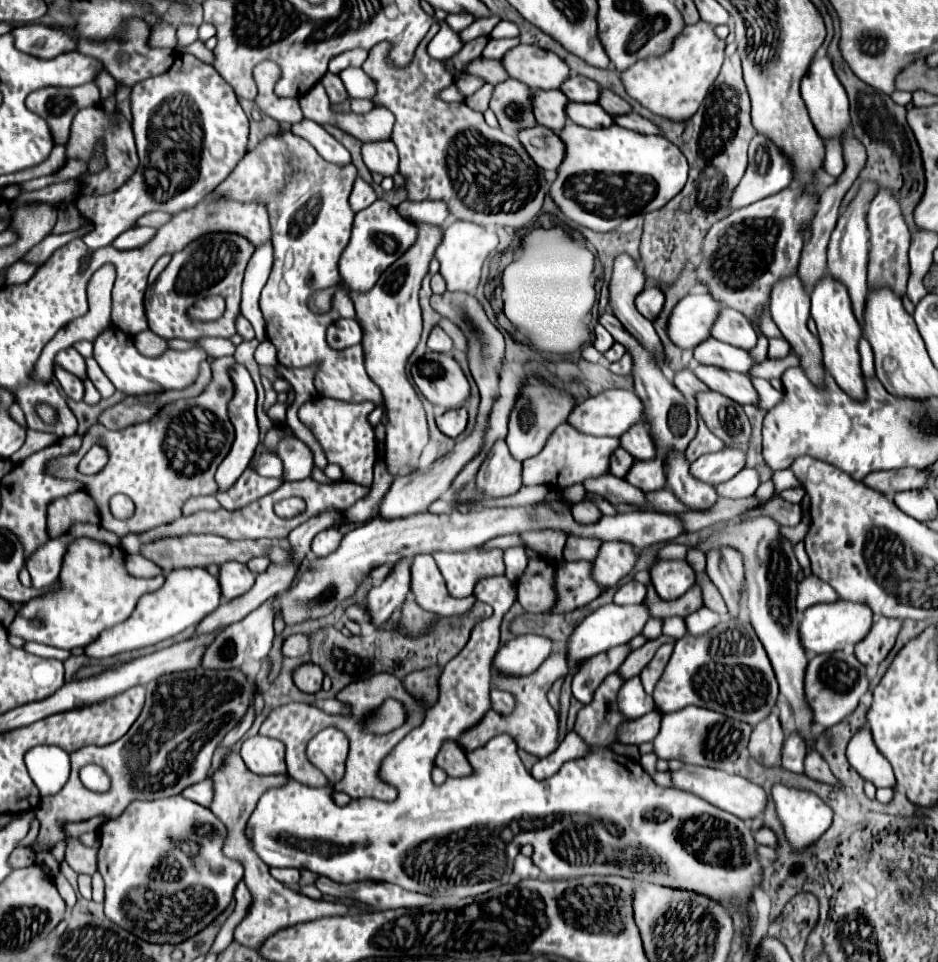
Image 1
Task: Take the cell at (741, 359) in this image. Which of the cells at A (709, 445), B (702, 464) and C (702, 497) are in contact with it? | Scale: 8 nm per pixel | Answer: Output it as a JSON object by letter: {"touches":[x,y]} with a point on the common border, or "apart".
{"A":"apart","B":"apart","C":"apart"}

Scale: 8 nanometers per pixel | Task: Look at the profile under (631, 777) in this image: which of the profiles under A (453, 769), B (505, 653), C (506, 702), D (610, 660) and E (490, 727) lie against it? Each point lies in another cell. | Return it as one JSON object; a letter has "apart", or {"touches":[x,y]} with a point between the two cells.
{"A":{"touches":[468,774]},"B":{"touches":[491,660]},"C":{"touches":[490,699]},"D":{"touches":[598,686]},"E":{"touches":[495,736]}}

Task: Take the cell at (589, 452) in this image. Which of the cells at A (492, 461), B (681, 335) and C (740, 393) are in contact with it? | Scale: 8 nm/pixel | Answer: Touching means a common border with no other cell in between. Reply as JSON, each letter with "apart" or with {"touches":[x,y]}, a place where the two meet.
{"A":{"touches":[522,473]},"B":"apart","C":"apart"}

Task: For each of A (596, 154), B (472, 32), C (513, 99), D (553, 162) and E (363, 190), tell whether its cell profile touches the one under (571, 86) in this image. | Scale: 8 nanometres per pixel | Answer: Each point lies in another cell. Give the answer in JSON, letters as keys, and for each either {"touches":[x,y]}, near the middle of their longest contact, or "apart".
{"A":"apart","B":"apart","C":"apart","D":"apart","E":"apart"}

